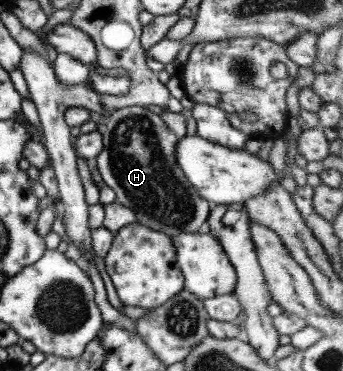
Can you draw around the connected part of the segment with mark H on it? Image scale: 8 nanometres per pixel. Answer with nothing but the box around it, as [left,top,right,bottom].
[92,106,210,237]

